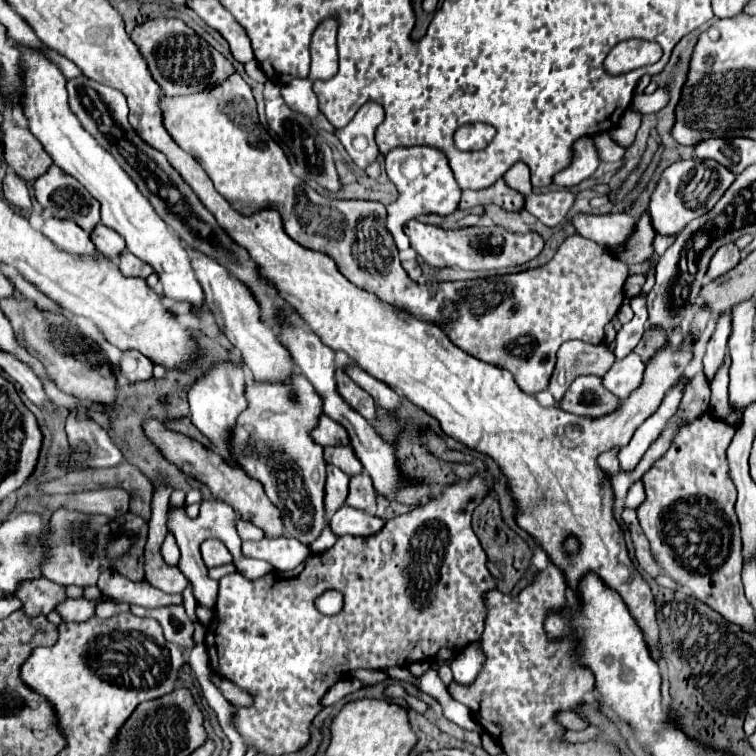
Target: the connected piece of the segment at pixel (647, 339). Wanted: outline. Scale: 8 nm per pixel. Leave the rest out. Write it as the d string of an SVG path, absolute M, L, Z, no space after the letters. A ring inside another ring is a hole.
M644 331L644 337L636 345L634 353L640 355L644 363L648 363L666 343L668 343L668 335L664 335L664 331Z

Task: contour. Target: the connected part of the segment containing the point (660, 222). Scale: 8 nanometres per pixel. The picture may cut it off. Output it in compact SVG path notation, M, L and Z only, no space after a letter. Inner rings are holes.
M688 159L688 161L676 161L674 165L670 165L660 181L658 181L658 187L656 191L652 193L652 201L650 201L650 219L652 219L652 227L658 235L678 235L692 219L700 217L700 215L706 215L714 203L718 203L718 199L724 195L724 191L732 185L732 181L736 179L734 173L730 173L728 169L720 167L718 171L714 171L714 179L720 179L720 187L712 187L712 189L704 189L704 193L696 193L694 195L694 189L688 187L688 183L694 179L692 171L696 167L696 161L694 159Z

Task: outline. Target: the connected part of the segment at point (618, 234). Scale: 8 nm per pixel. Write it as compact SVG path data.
M612 213L612 215L576 215L572 219L576 231L602 247L614 247L626 243L632 235L638 219L626 213Z

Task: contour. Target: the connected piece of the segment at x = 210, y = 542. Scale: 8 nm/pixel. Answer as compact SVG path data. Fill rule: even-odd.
M206 539L200 545L200 553L202 553L202 559L208 569L224 565L224 563L232 563L232 555L220 539Z

